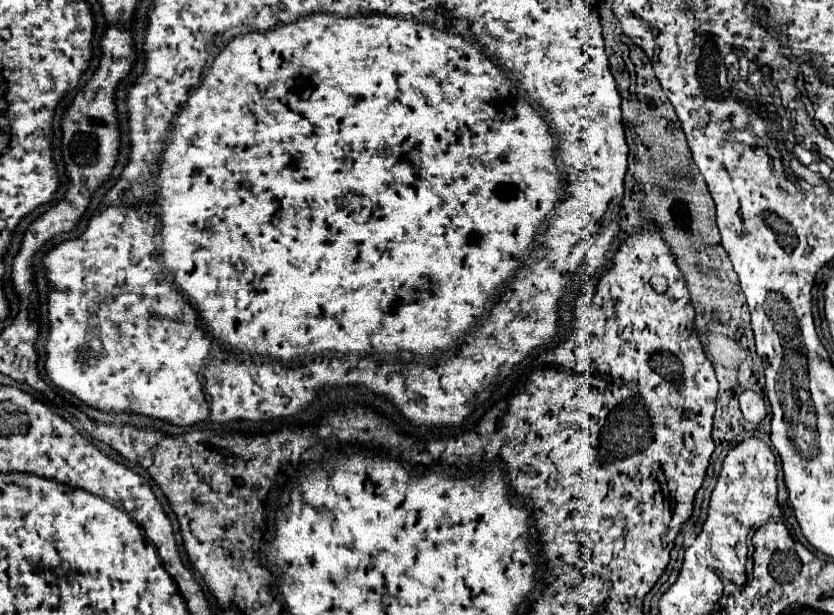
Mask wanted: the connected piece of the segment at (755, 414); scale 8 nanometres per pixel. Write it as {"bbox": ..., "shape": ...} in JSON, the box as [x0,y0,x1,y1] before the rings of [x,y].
{"bbox":[739,391,767,423],"shape":[[[743,391],[743,393],[739,395],[739,407],[741,407],[743,417],[745,417],[747,421],[751,421],[751,423],[761,423],[761,421],[765,419],[765,415],[767,415],[767,411],[765,411],[765,401],[763,401],[763,397],[761,397],[759,393],[755,393],[755,391]]]}

